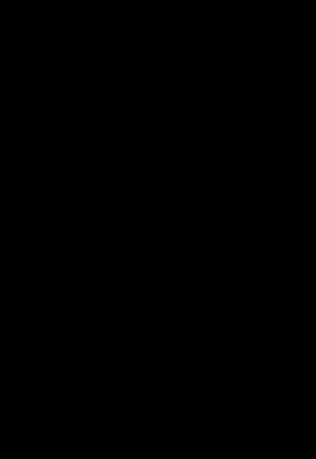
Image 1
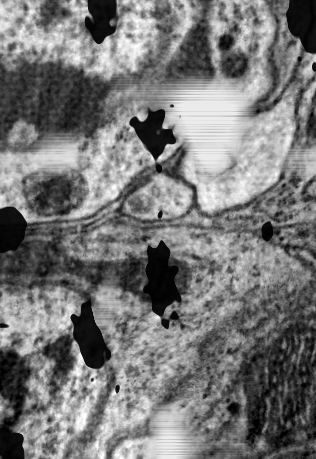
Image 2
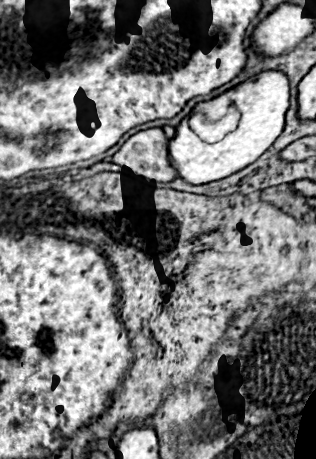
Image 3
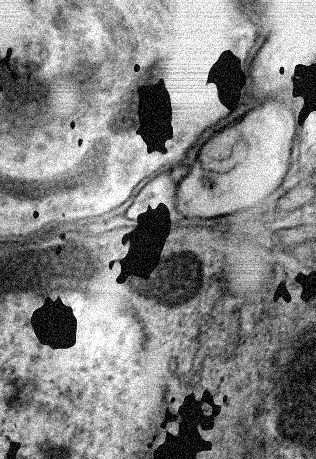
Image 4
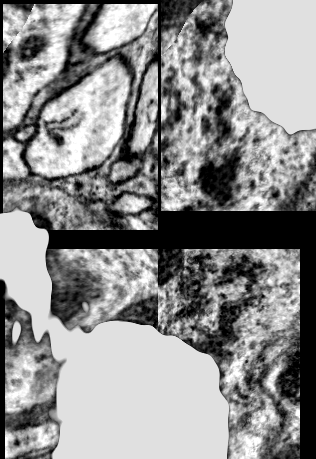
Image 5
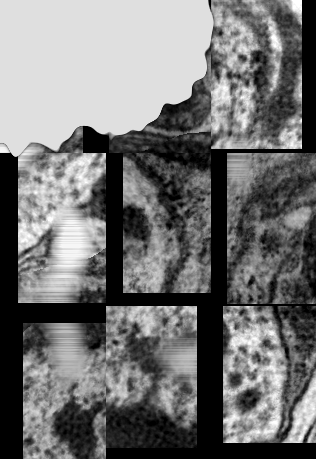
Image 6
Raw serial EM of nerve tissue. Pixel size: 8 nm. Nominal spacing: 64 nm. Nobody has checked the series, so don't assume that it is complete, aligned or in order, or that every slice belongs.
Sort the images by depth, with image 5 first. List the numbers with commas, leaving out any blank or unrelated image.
5, 4, 3, 2, 6

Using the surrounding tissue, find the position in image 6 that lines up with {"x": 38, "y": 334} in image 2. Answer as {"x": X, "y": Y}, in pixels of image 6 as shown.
{"x": 101, "y": 389}

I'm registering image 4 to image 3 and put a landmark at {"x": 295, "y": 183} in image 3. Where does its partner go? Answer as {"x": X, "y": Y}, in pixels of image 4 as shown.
{"x": 305, "y": 226}

